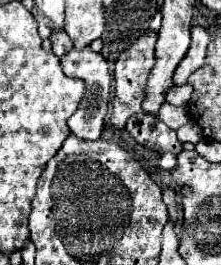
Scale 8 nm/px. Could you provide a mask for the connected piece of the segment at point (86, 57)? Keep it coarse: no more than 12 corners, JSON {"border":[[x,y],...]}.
{"border":[[91,48],[61,58],[87,88],[69,118],[71,134],[97,140],[109,106],[111,74]]}

